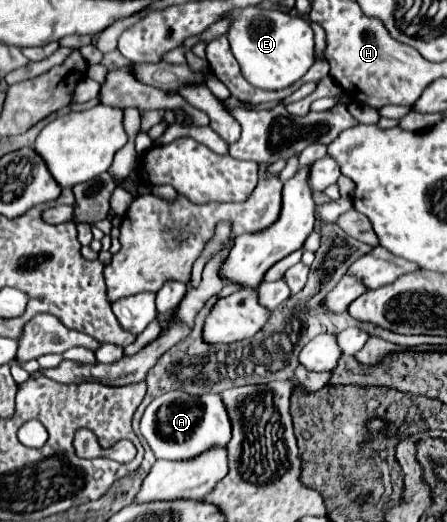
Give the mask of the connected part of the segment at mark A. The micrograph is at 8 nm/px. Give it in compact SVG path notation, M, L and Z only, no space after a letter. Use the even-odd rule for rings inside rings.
M168 391L146 407L140 421L140 431L156 459L188 461L190 457L198 457L198 453L206 453L206 449L214 449L214 445L228 445L230 419L218 395L208 393L202 397L192 397L186 391Z

